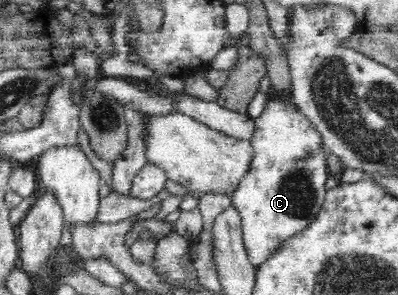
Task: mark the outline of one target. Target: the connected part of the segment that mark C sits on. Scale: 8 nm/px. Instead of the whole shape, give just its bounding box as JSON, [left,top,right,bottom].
[231,95,329,271]

